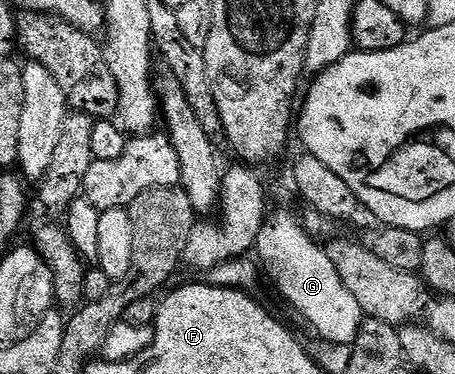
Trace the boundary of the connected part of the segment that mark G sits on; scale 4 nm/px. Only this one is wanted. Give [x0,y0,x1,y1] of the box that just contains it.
[253,209,365,343]

